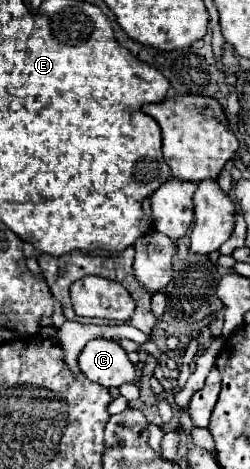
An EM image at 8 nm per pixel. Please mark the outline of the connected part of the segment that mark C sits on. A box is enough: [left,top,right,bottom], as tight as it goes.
[79,338,137,388]

